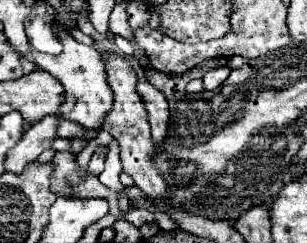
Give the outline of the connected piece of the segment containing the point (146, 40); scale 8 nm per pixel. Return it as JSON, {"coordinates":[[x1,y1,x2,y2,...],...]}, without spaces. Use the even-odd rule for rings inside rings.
{"coordinates":[[145,25,145,27,139,27,139,29,133,29,133,37,139,43,139,47,153,59,155,43,165,37,165,31,161,27,159,29,151,29,149,25]]}

